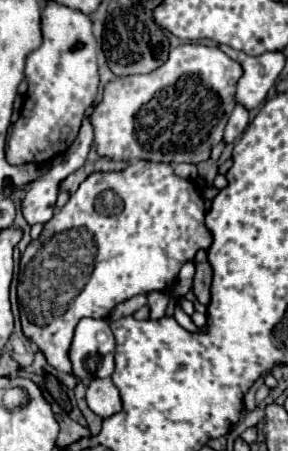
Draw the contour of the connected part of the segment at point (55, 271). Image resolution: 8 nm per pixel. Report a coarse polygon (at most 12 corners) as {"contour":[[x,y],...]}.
{"contour":[[169,163],[93,173],[21,255],[23,333],[169,291],[213,237]]}

